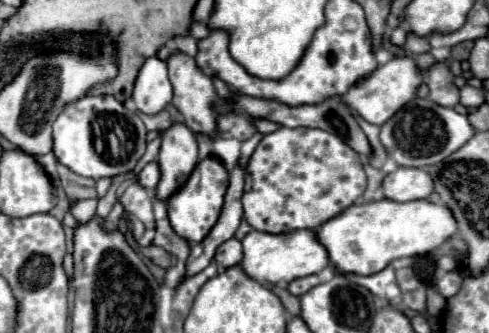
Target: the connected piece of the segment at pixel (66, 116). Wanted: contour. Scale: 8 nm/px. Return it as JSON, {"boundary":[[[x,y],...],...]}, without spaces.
{"boundary":[[[86,95],[84,99],[70,103],[64,107],[60,117],[54,121],[54,155],[56,159],[72,169],[74,173],[82,177],[92,177],[92,179],[102,179],[102,177],[116,177],[116,175],[126,175],[132,173],[136,163],[146,151],[146,127],[142,119],[136,115],[134,107],[118,101],[112,95]]]}

